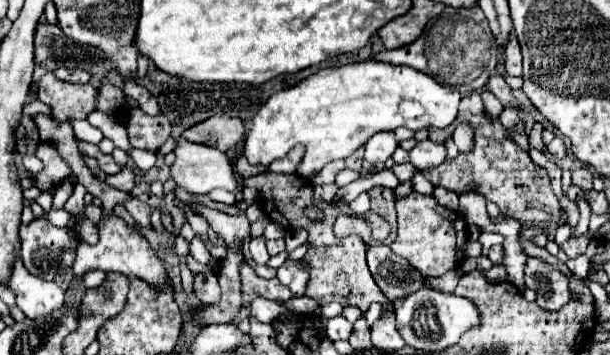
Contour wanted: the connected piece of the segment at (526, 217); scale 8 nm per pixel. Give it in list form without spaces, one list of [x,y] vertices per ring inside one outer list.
[[[471,93],[469,97],[463,97],[463,99],[461,99],[461,115],[457,117],[457,123],[453,123],[453,127],[445,127],[445,131],[433,131],[433,129],[429,129],[431,139],[437,141],[437,143],[445,143],[445,139],[453,135],[453,131],[455,131],[455,127],[457,127],[459,123],[471,123],[471,125],[473,125],[473,129],[475,129],[475,147],[473,147],[473,151],[467,153],[467,155],[465,155],[465,153],[459,153],[457,159],[447,159],[441,167],[421,171],[427,181],[431,181],[433,185],[441,185],[441,187],[445,187],[445,189],[449,189],[449,191],[455,191],[457,195],[461,195],[461,193],[465,193],[465,191],[477,191],[477,193],[483,195],[487,201],[493,201],[493,203],[501,209],[503,215],[513,217],[513,219],[521,221],[523,225],[539,225],[539,223],[547,223],[547,221],[551,221],[551,219],[555,219],[555,217],[557,217],[557,219],[561,217],[561,207],[559,207],[559,203],[557,203],[557,197],[555,197],[553,191],[551,191],[547,171],[541,169],[541,167],[537,167],[537,165],[531,161],[531,157],[529,157],[523,149],[517,147],[517,143],[515,143],[515,141],[511,139],[511,135],[503,129],[503,125],[499,123],[499,119],[491,121],[491,119],[485,117],[485,113],[483,113],[483,101],[481,101],[481,97],[479,97],[477,93]]]

